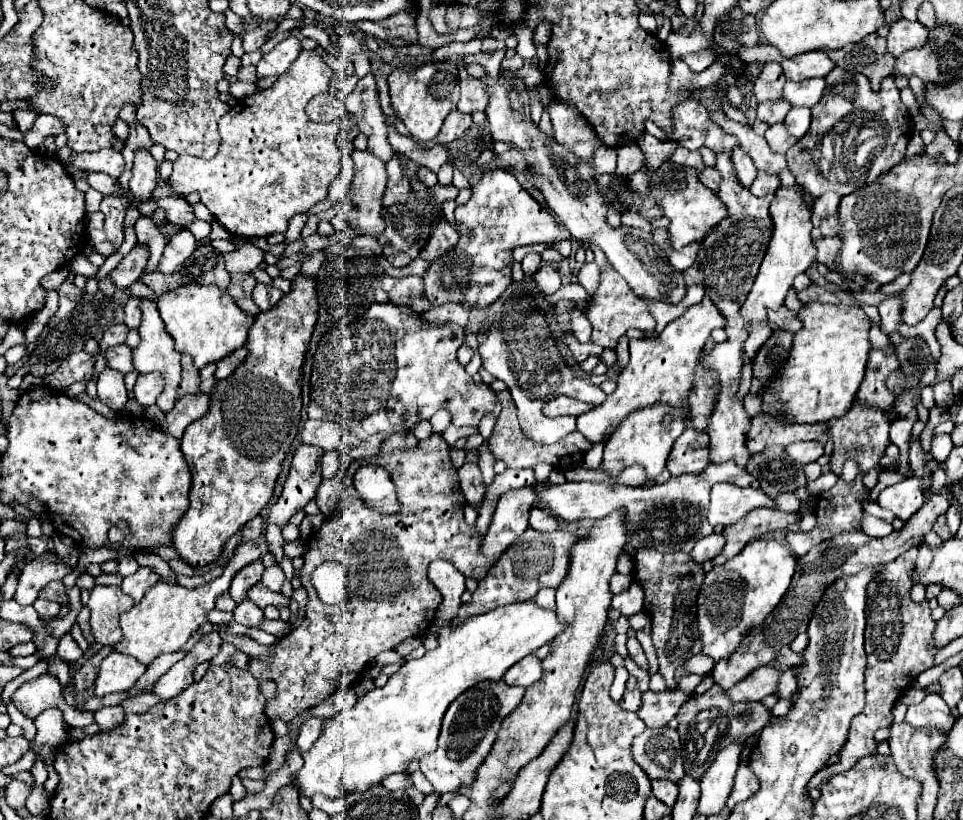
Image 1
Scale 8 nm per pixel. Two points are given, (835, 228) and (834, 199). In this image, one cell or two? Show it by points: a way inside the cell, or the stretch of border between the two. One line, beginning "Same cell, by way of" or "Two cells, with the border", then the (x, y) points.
Two cells, with the border (820, 227), (820, 223), (825, 218), (828, 218), (829, 216), (835, 215), (837, 213)

